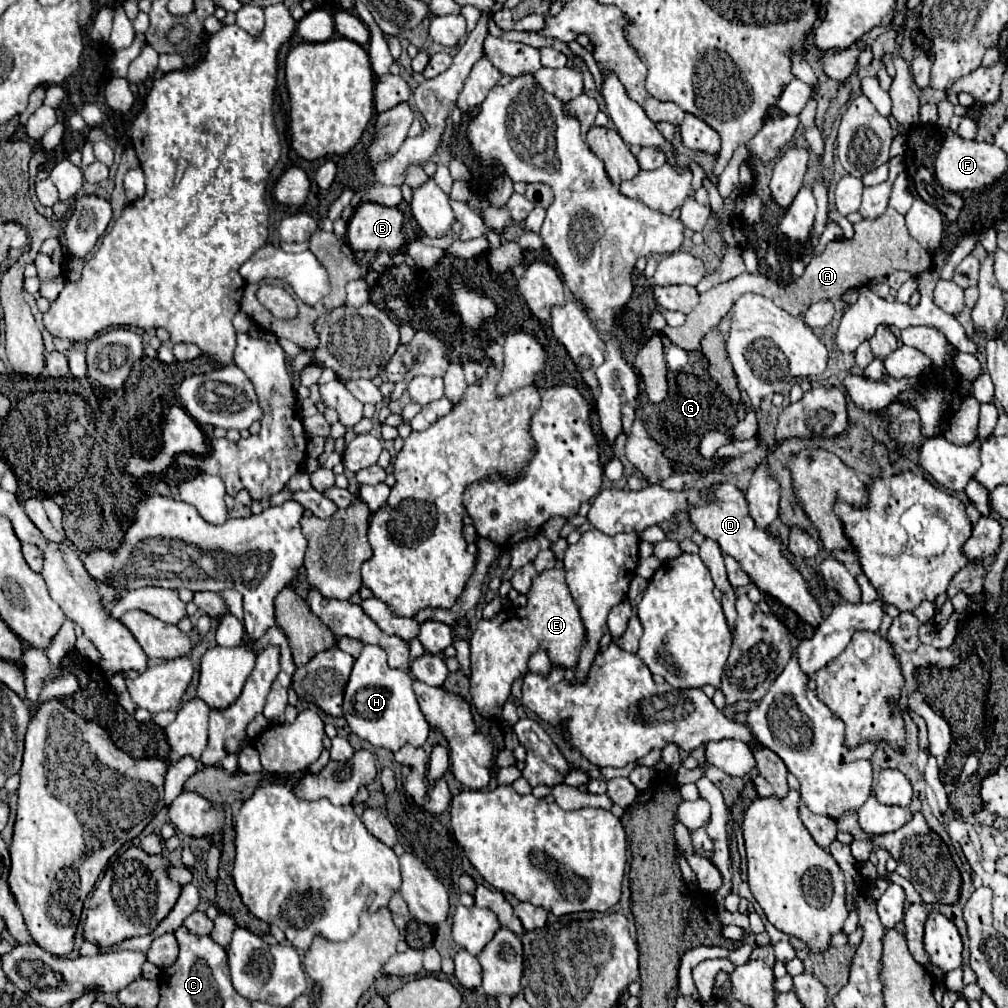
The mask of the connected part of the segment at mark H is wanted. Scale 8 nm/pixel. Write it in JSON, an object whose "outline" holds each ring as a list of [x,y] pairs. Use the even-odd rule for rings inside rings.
{"outline":[[[363,646],[361,656],[353,664],[353,672],[345,688],[343,710],[353,734],[371,742],[373,746],[381,746],[391,752],[397,752],[405,744],[419,748],[429,734],[429,724],[419,710],[411,676],[407,672],[389,668],[387,654],[381,646]]]}

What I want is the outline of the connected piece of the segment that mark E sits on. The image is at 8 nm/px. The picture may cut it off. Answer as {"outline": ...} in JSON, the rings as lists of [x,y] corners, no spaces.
{"outline":[[[549,568],[541,572],[529,592],[527,606],[501,610],[493,620],[479,620],[471,634],[471,698],[477,712],[485,716],[501,716],[501,706],[509,698],[515,678],[527,672],[527,660],[537,648],[545,648],[553,664],[573,668],[577,664],[585,628],[575,600],[565,582],[565,570]]]}

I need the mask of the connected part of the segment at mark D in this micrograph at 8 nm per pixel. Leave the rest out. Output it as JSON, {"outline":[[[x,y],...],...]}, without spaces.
{"outline":[[[727,482],[715,486],[715,502],[709,502],[705,506],[689,506],[689,518],[695,530],[699,530],[707,538],[713,538],[721,546],[723,554],[729,554],[739,562],[739,566],[749,574],[751,582],[761,592],[767,592],[787,608],[795,610],[813,628],[821,624],[825,614],[817,598],[811,594],[807,580],[791,564],[791,560],[785,558],[781,550],[781,540],[773,536],[769,530],[757,528],[755,520],[749,514],[749,504],[737,486]]]}

